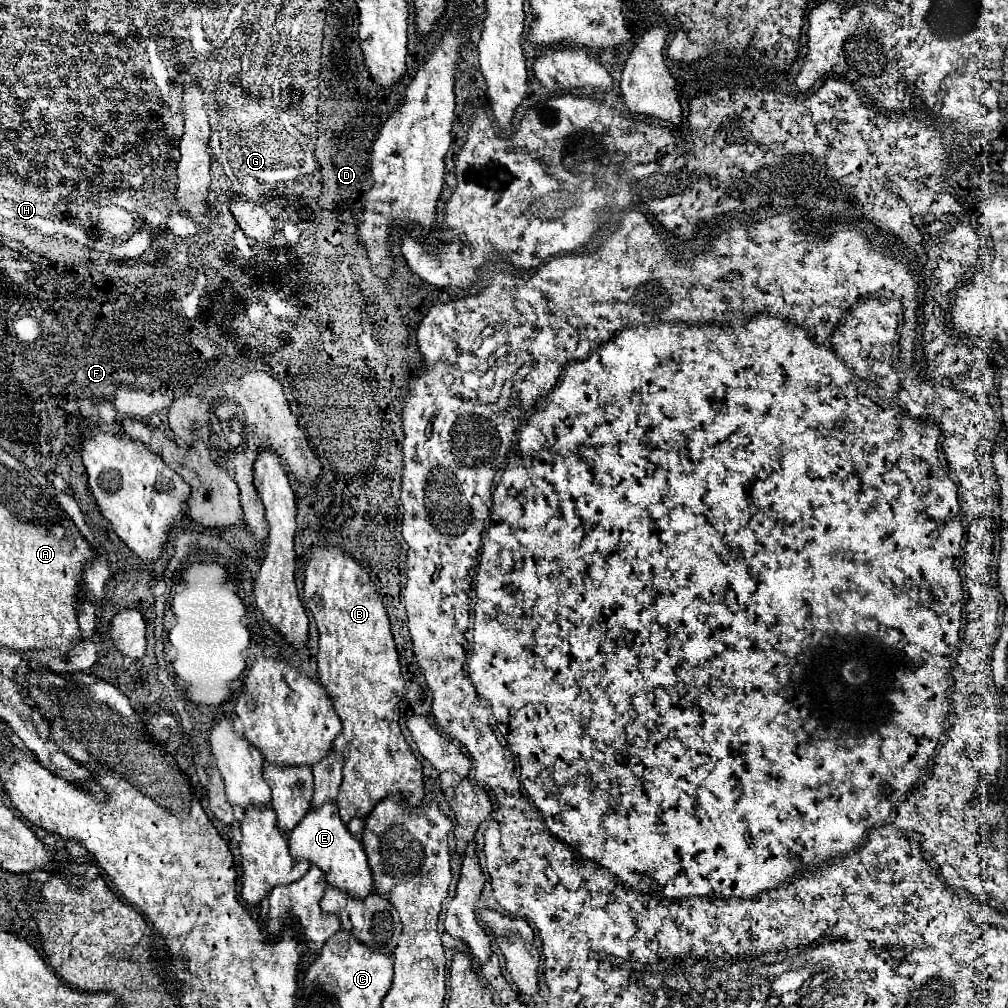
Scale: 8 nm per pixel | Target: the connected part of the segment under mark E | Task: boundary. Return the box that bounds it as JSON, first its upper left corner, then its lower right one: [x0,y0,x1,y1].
[288,802,374,898]

